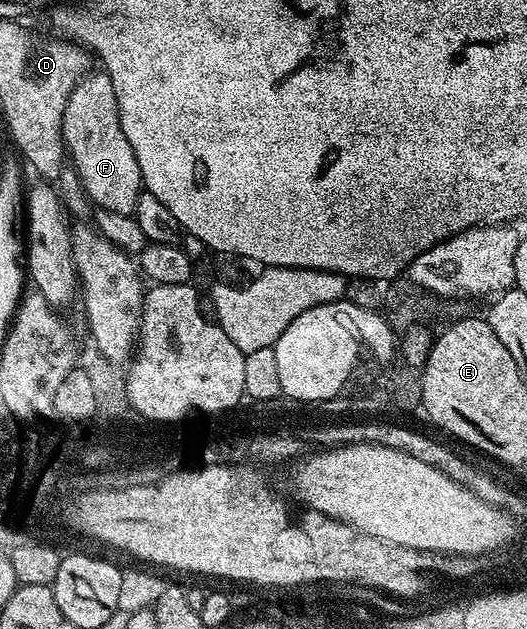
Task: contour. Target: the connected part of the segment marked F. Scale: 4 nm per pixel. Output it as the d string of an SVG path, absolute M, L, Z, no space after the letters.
M106 73L91 74L84 74L65 105L63 141L90 202L114 213L130 215L144 190L141 169L137 165L133 145L129 145L129 137L125 137L121 129L113 81Z

